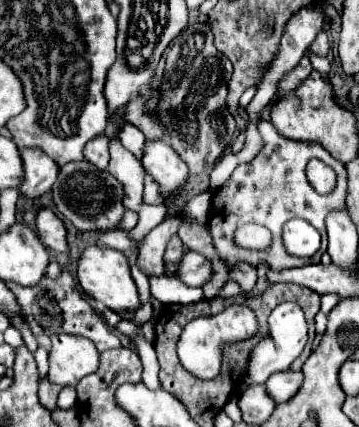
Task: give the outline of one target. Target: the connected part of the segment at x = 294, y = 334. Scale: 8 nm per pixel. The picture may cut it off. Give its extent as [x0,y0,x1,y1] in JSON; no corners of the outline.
[244,303,308,385]

